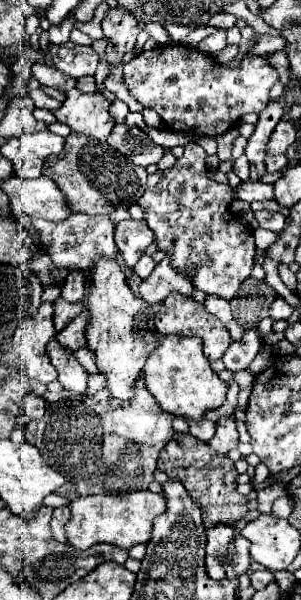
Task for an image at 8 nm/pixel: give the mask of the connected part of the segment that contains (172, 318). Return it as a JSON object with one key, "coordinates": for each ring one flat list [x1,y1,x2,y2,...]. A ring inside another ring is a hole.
{"coordinates":[[170,294,160,304,156,318,154,318,154,324,156,324,156,330,164,336,168,336,168,334,200,336,204,340,204,354,208,356,208,360,222,358,222,354,232,344,230,334,226,334,226,326,222,326,222,322,218,322,218,318,214,318,210,312,206,312,206,308,200,302,196,302,194,298,186,298,184,294]]}

